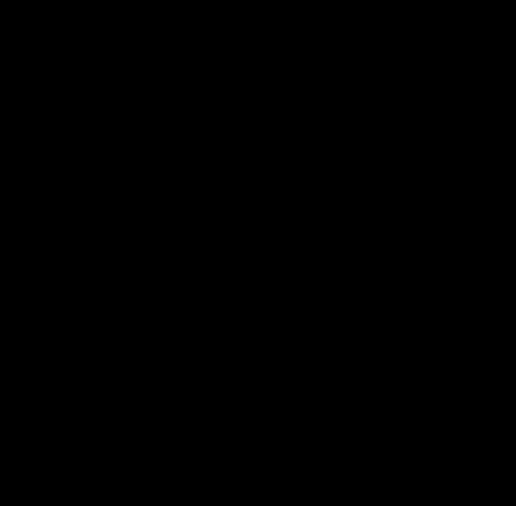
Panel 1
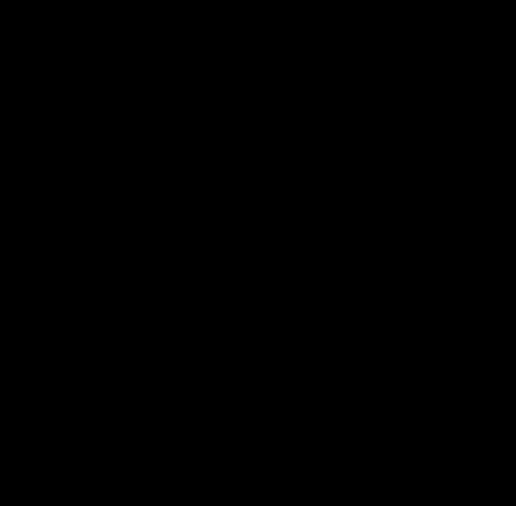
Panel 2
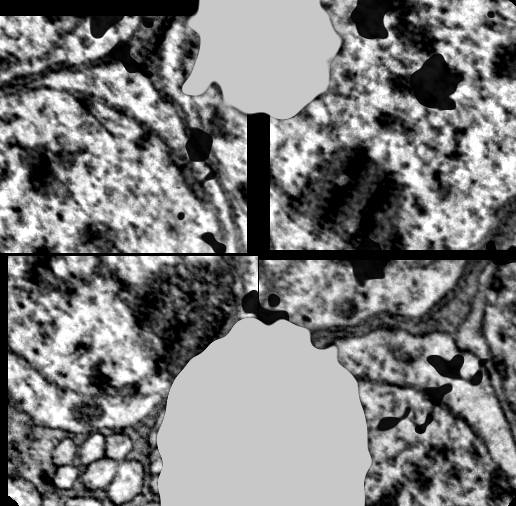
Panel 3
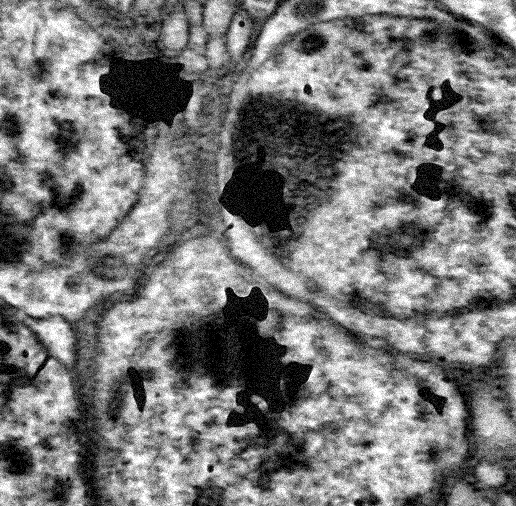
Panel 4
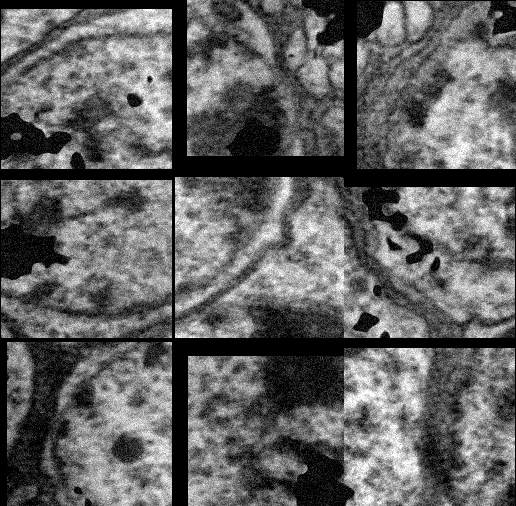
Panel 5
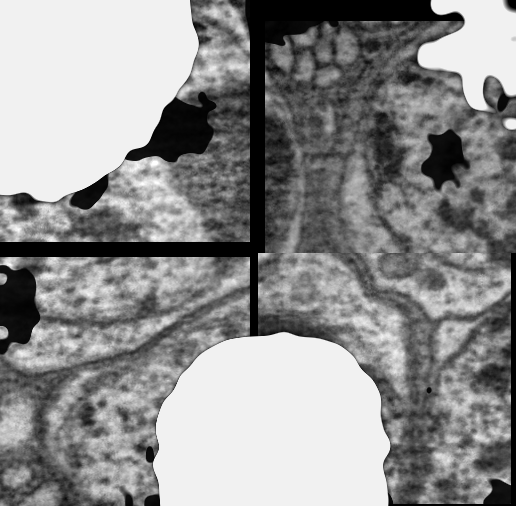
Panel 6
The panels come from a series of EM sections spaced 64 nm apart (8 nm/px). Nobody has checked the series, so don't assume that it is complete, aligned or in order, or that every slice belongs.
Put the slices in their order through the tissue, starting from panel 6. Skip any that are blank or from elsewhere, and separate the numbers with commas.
6, 4, 3, 5

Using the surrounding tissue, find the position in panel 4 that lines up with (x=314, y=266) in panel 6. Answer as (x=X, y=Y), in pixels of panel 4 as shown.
(x=195, y=269)

